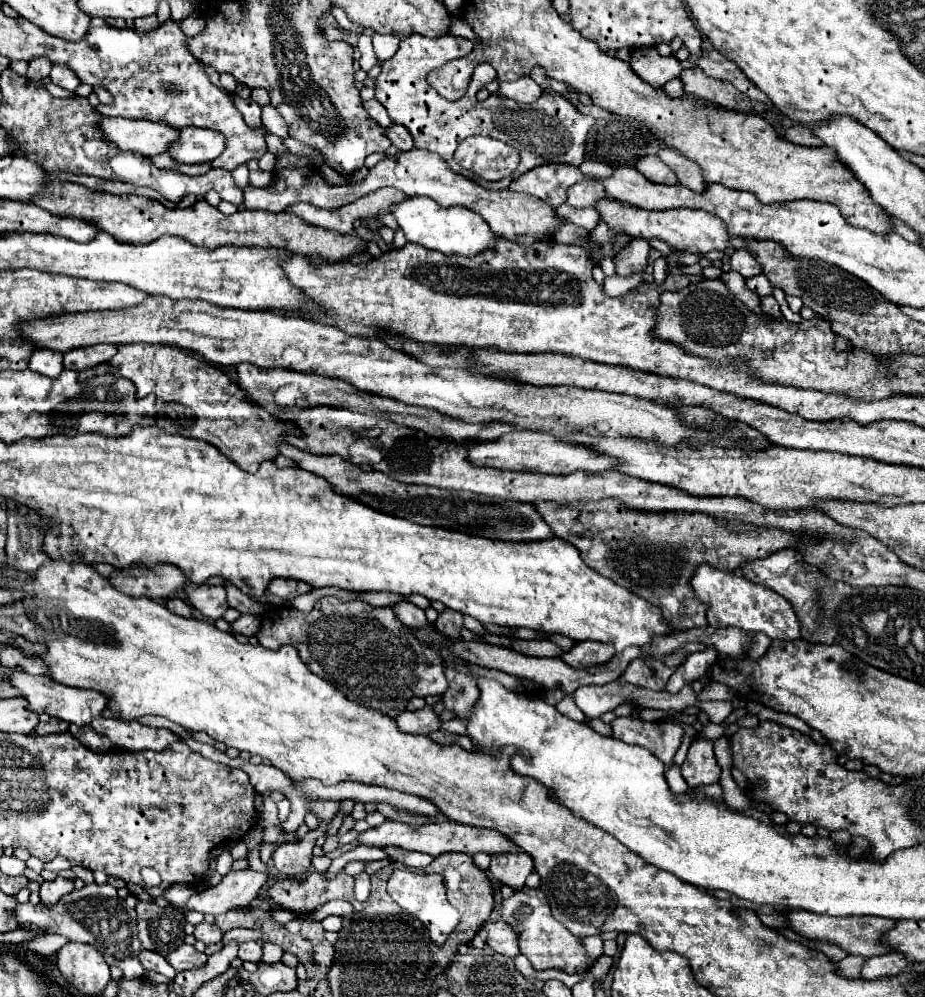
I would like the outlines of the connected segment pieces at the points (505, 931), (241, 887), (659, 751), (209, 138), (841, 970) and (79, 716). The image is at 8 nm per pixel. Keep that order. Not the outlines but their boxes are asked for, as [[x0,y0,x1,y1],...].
[[483,918,519,958],[185,870,269,916],[611,718,683,770],[167,126,223,164],[835,955,865,978],[3,670,107,726]]

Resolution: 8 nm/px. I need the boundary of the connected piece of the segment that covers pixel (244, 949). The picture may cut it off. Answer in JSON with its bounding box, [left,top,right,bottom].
[239,940,261,962]

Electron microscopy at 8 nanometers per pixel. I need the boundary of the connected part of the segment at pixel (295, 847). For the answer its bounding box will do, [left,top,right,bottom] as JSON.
[273,820,331,876]

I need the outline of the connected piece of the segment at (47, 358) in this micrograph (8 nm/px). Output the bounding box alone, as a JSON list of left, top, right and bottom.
[29,348,63,378]

